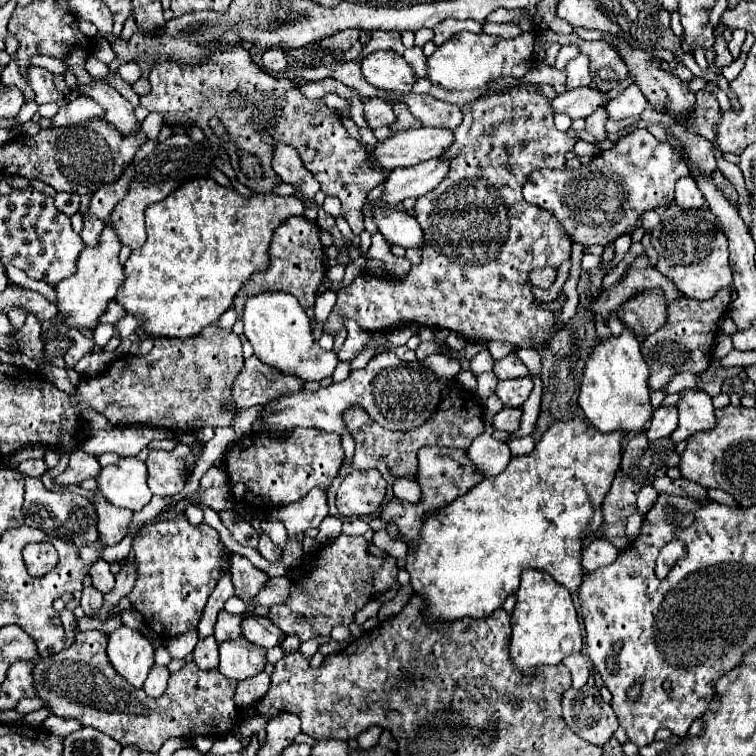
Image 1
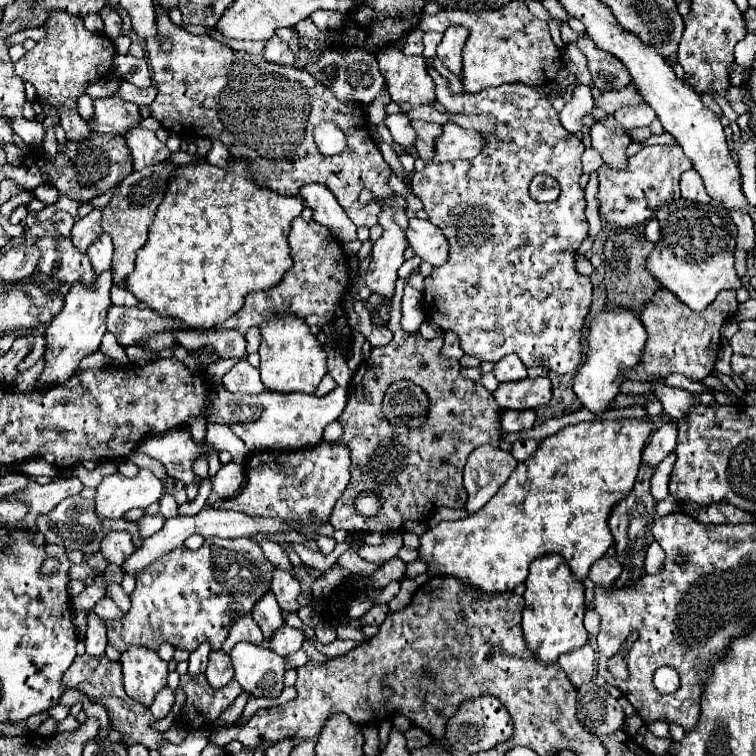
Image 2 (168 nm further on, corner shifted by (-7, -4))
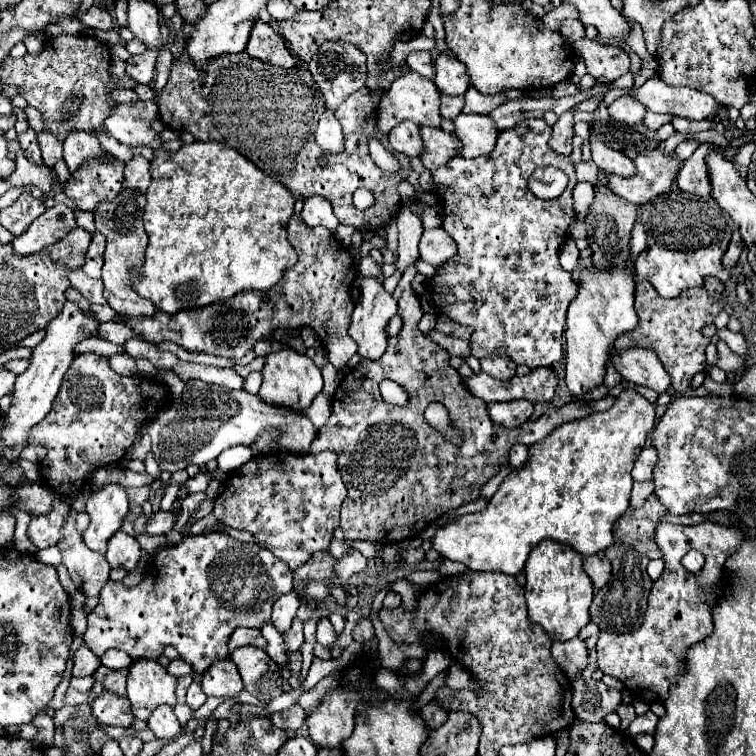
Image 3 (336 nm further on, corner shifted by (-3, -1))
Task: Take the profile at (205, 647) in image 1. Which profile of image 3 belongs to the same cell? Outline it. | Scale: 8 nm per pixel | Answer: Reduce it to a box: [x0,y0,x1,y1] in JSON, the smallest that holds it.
[201,659,243,697]

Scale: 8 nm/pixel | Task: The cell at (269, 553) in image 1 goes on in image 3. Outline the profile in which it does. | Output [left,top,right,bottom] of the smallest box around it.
[271,591,301,633]

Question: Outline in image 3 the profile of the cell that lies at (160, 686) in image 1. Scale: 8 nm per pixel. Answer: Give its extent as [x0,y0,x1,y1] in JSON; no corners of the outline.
[147,705,181,739]

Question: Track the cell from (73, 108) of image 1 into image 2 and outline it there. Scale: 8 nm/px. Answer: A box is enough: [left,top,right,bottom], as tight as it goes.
[95,96,141,136]

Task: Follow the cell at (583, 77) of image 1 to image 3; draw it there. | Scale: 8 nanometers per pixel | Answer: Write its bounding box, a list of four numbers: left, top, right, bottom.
[549,111,573,153]

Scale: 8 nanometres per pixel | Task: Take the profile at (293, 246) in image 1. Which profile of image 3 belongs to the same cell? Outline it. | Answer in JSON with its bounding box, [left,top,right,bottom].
[115,217,357,369]

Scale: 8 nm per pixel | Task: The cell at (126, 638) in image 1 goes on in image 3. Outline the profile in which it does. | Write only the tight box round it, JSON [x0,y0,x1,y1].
[127,661,177,721]

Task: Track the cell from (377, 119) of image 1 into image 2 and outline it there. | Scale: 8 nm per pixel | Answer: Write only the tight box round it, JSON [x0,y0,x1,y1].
[385,114,417,148]

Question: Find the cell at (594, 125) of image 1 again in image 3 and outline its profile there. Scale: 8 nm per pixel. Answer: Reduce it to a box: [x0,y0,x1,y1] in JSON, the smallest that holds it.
[591,135,635,177]

